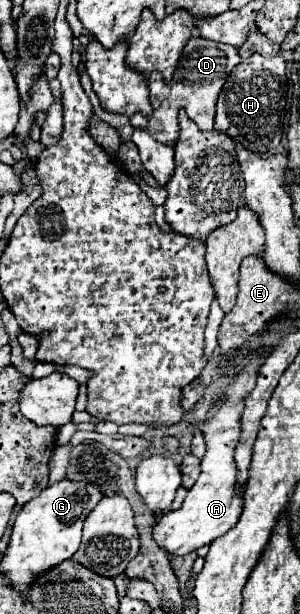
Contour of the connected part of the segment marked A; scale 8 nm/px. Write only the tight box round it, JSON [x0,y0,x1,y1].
[154,352,264,556]

